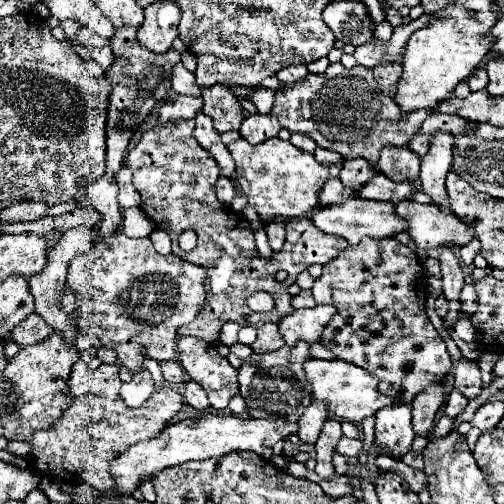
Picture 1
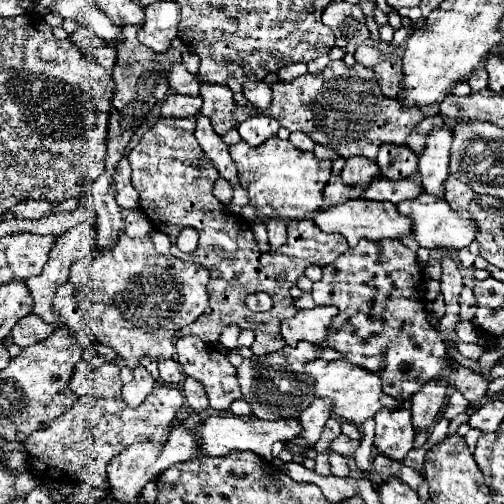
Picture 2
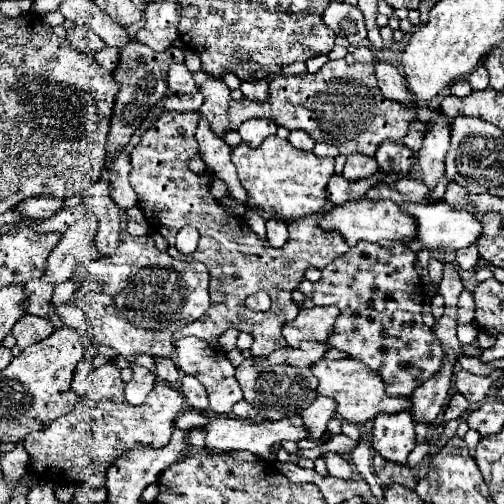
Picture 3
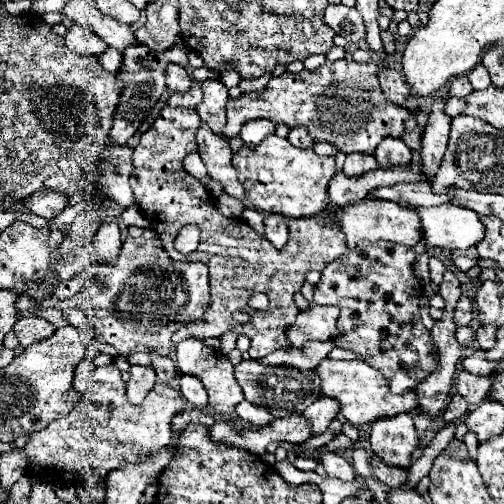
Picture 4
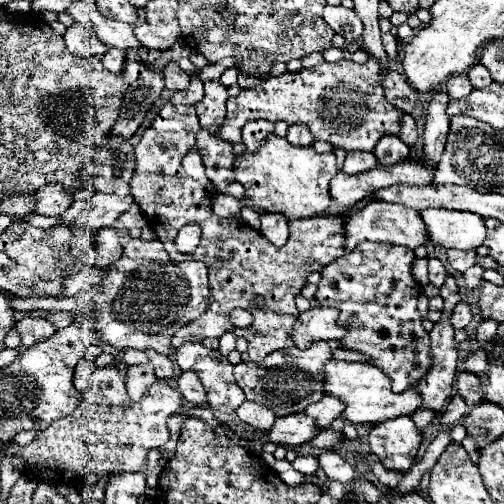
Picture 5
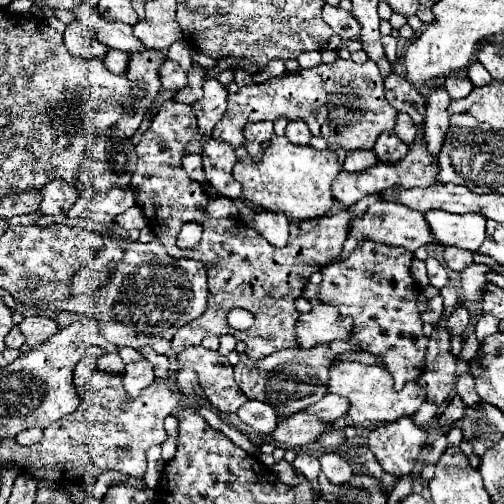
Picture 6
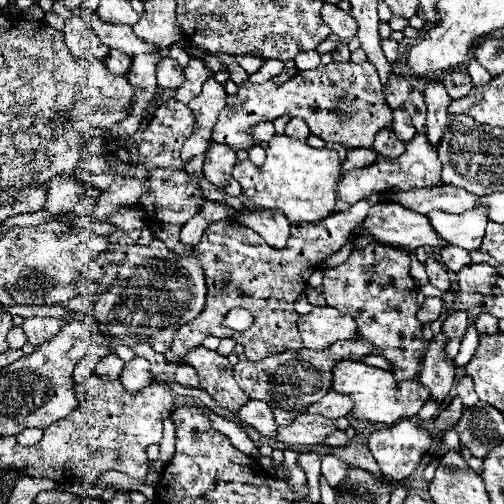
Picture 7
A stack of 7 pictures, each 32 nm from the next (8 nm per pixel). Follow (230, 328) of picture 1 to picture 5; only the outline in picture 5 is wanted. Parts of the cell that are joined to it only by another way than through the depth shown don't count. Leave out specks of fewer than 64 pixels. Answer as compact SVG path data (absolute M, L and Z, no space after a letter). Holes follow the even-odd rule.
M226 332L222 338L220 338L220 354L222 356L228 356L232 350L236 348L236 336L232 332Z

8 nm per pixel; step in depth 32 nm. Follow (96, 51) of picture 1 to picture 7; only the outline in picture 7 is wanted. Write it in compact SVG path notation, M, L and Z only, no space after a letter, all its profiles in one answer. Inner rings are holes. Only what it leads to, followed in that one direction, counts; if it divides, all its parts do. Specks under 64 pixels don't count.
M110 50L108 58L106 58L106 68L112 72L112 74L128 74L130 70L130 64L132 64L132 56L124 54L124 52L116 52L116 50Z

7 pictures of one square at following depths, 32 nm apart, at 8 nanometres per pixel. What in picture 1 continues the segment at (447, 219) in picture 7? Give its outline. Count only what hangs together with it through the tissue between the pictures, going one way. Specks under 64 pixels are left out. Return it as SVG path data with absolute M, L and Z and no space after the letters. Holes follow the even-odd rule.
M404 200L396 204L396 214L408 220L408 234L418 248L464 246L474 238L474 228L460 220L450 208L444 208L444 204L418 204L414 200Z

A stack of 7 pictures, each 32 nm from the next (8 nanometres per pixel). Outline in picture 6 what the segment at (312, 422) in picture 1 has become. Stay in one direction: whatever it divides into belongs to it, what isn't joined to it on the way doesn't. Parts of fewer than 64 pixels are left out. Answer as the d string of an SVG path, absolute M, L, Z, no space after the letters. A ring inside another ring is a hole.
M326 394L320 402L308 406L306 412L324 420L324 424L330 424L348 412L348 400L344 400L342 396L336 396L336 394Z

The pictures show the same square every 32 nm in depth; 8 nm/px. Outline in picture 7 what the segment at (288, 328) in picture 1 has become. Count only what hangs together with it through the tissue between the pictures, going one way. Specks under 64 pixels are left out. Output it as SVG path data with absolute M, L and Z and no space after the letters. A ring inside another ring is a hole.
M330 306L314 308L310 314L300 316L298 330L304 348L312 348L312 350L330 348L336 340L358 338L356 320Z

